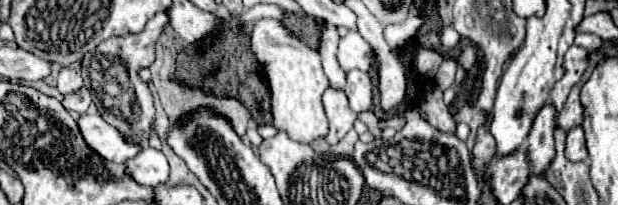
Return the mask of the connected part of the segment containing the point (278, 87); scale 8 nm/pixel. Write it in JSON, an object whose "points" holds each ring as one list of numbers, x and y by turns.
{"points":[[262,19,252,29,252,51,258,63,264,67,270,93,272,93,272,125,284,131,290,139,300,143,314,143,326,137,328,119,322,107,322,93,328,79,322,71,318,51,310,49,296,37,292,37,278,19]]}

